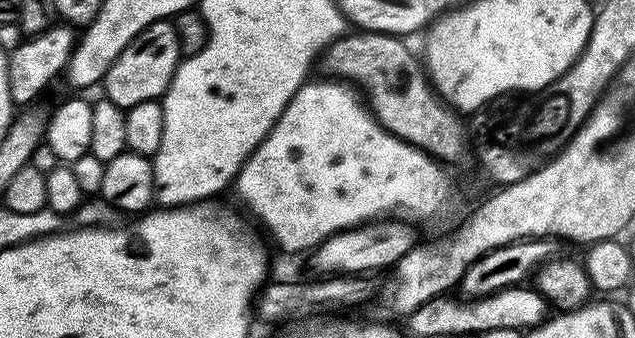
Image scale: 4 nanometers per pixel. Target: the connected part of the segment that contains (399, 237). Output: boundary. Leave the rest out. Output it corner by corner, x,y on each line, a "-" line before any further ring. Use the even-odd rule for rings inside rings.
376,219
359,225
357,228
346,229
328,237
310,252
309,265
319,277
337,274
368,274
378,272
377,269
392,268
416,244
417,237
411,226
397,219

